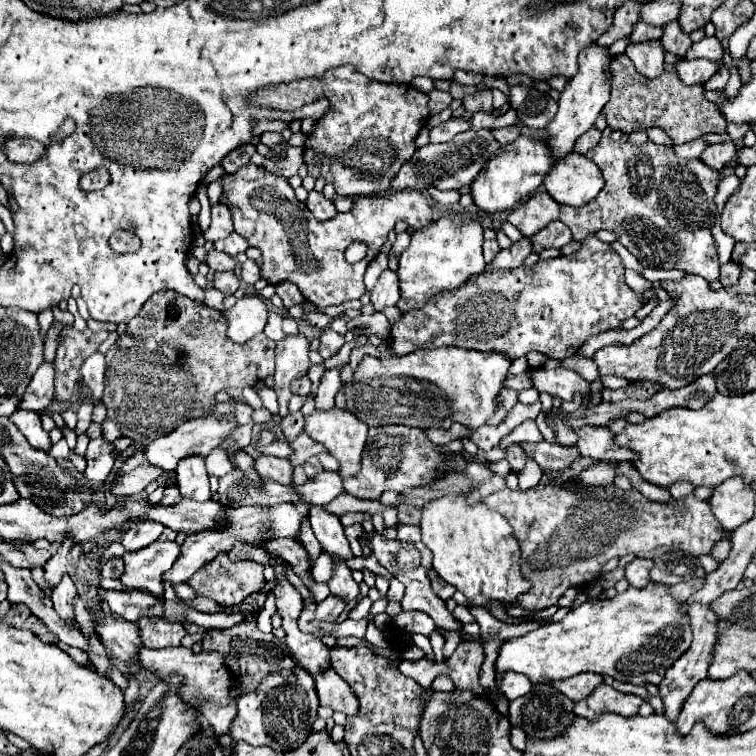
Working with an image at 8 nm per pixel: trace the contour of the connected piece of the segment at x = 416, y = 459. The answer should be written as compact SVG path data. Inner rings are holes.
M380 426L368 430L368 440L362 452L362 468L356 476L344 480L348 494L364 500L378 500L384 490L402 490L428 484L434 478L434 470L442 468L446 456L438 454L436 446L426 440L424 430L408 426Z

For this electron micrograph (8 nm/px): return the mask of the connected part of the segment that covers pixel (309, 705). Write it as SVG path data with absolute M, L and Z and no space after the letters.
M304 668L280 674L284 676L266 676L256 692L238 698L238 714L230 728L234 740L244 740L252 746L270 746L276 752L288 752L290 746L300 746L304 736L310 734L310 724L316 720L318 710L312 676Z

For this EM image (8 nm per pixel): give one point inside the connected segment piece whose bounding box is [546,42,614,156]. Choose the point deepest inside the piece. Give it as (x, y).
(583, 99)

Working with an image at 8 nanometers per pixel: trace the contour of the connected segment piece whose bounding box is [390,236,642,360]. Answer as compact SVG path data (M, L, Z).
M588 236L582 240L582 248L570 256L538 260L532 268L520 266L516 270L482 272L480 276L472 276L472 280L454 292L440 292L432 296L424 308L410 310L398 322L394 322L390 342L396 356L410 354L416 348L460 346L482 352L504 352L510 360L526 356L532 350L542 352L554 360L564 360L568 358L568 350L570 356L574 356L590 336L620 328L622 320L634 316L640 306L642 304L636 294L624 282L624 264L620 256L616 256L610 244L600 242L596 236Z

